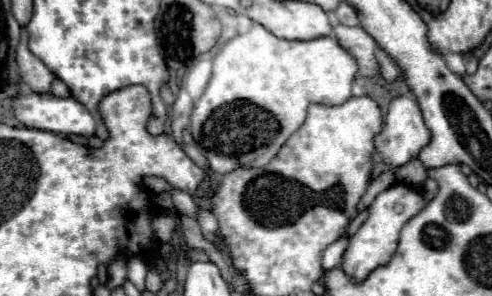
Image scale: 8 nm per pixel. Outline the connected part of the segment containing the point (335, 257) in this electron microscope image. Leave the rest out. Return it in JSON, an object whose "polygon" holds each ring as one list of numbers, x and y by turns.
{"polygon":[[338,239,330,247,326,247,324,257,322,257,322,269,324,271,330,271,330,269,334,269,334,267,340,265,342,255,346,251,346,243,348,243,348,239]]}

